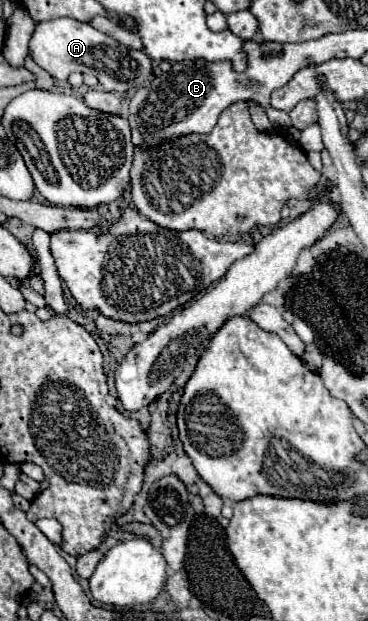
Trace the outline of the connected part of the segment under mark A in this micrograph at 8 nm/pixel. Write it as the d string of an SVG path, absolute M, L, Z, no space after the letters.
M73 18L39 22L35 26L29 50L33 54L33 60L53 78L67 80L71 72L87 72L93 74L107 92L129 92L133 88L139 88L145 84L145 70L147 78L151 74L151 58L145 56L143 50L127 50L127 46L115 38L95 30L91 24L83 24Z

